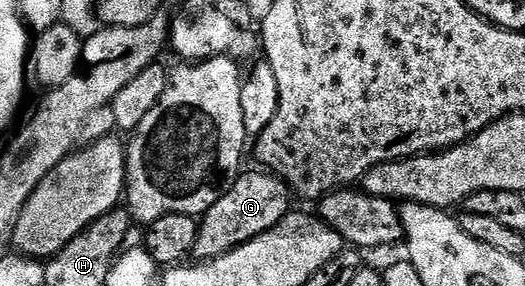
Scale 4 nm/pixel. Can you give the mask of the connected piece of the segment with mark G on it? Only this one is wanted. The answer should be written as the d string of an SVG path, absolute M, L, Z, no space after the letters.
M257 171L258 173L243 172L239 176L238 182L227 191L219 201L209 209L207 213L202 214L198 226L198 238L193 256L198 259L213 259L256 239L256 235L264 235L272 227L276 227L286 218L287 213L291 212L290 197L292 190L281 177L269 171Z

